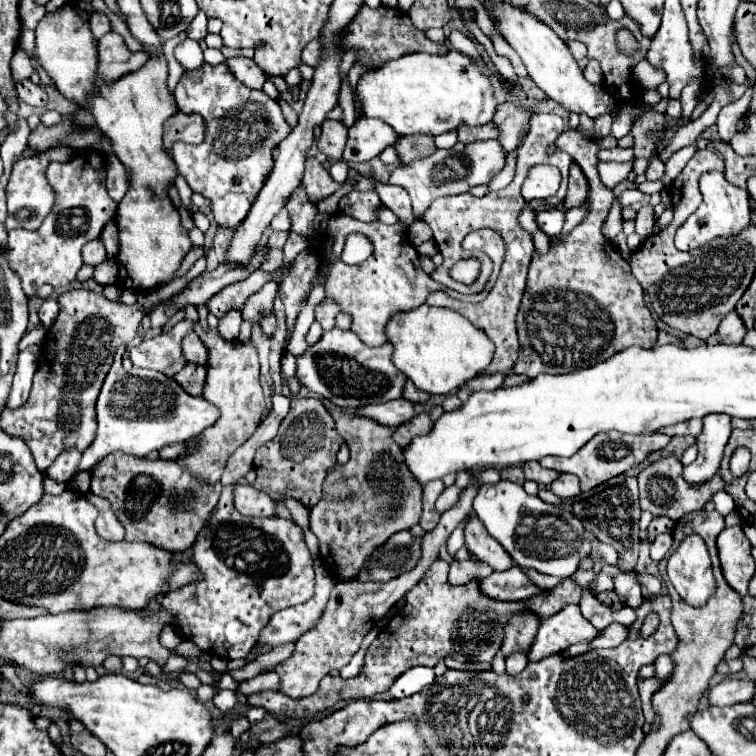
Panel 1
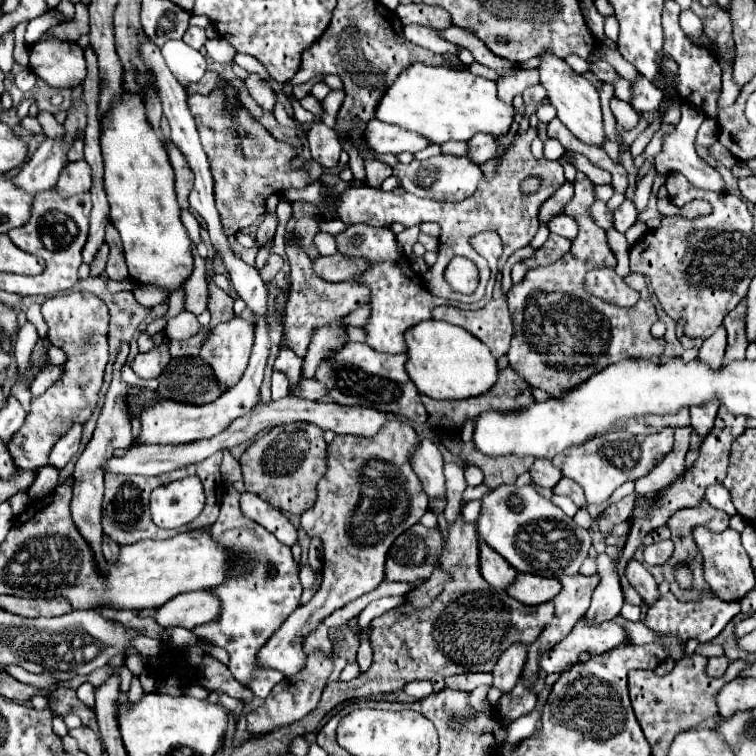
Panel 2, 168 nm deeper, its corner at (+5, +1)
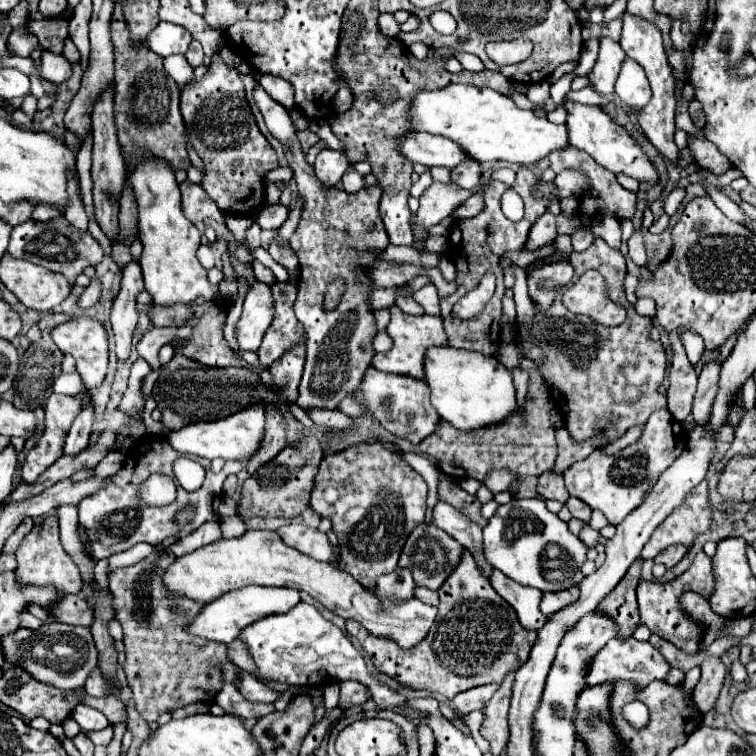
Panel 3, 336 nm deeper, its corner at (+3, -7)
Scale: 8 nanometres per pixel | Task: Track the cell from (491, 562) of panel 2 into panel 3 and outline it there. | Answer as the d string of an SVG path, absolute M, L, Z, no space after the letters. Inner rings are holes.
M498 569L491 573L491 585L517 613L521 625L529 631L539 631L545 621L549 621L547 615L541 613L539 603L543 593L539 589L525 589L523 585L513 583L512 579L503 575Z

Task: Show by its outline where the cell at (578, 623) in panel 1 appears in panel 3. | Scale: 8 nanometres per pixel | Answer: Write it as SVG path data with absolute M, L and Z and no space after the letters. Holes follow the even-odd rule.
M611 639L591 661L587 683L589 687L593 687L593 685L603 685L603 683L613 683L613 681L631 681L635 689L643 689L645 685L649 685L655 679L665 681L671 669L673 669L671 663L651 643L641 643L637 639L627 639L627 641Z

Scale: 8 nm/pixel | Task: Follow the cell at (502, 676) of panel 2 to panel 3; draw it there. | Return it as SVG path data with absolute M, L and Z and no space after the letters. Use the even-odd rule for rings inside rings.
M509 673L505 677L499 691L483 707L481 735L489 741L493 755L501 755L507 747L507 741L509 741L507 711L509 711L509 693L511 693L511 689L513 689L513 673Z

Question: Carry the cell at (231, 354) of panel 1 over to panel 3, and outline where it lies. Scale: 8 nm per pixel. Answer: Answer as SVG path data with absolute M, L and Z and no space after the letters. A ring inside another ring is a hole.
M253 283L247 291L243 313L235 325L237 341L247 351L257 351L267 327L273 321L273 293L265 283Z

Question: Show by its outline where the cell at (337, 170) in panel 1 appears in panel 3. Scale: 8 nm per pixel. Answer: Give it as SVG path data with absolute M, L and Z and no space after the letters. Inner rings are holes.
M351 165L351 167L345 171L341 183L343 183L343 189L345 189L347 193L357 193L357 191L361 191L361 189L365 187L365 177L363 177L359 171L355 171L353 165Z

